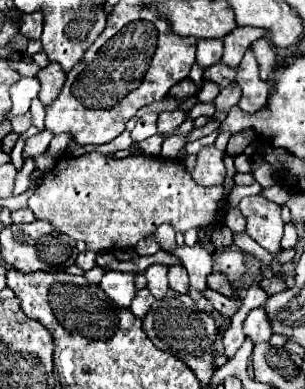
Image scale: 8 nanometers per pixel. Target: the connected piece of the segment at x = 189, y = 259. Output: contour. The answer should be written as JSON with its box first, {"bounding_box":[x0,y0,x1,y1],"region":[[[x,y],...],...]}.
{"bounding_box":[173,242,213,304],"region":[[[197,242],[193,248],[191,246],[177,246],[177,250],[173,250],[173,254],[183,262],[185,270],[189,272],[189,292],[187,296],[199,304],[201,300],[205,300],[203,292],[207,288],[205,278],[211,274],[213,270],[213,260],[211,254],[207,250],[207,246],[203,246],[201,242]]]}

